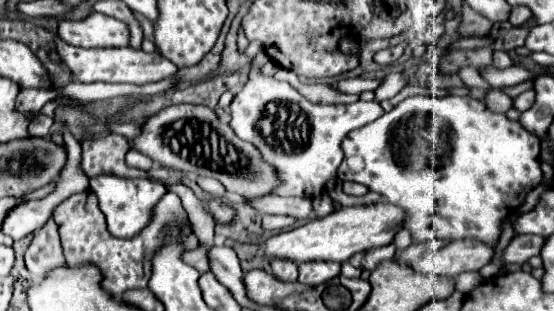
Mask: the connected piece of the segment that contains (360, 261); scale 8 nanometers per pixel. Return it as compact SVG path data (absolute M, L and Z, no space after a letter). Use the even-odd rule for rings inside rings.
M390 244L390 248L374 248L372 252L360 252L360 256L352 256L350 264L354 268L366 268L368 272L372 272L376 264L380 264L380 260L388 260L388 256L394 256L394 252L394 244Z

